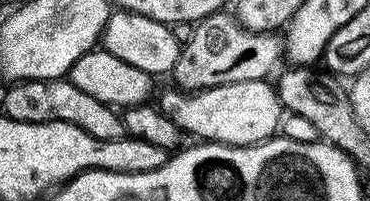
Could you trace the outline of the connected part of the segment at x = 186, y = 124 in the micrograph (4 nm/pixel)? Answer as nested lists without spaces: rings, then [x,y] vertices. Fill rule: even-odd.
[[[236,81],[227,87],[197,93],[174,91],[163,97],[160,107],[165,118],[181,127],[187,136],[199,135],[199,140],[225,143],[228,147],[254,147],[258,143],[267,143],[279,134],[278,122],[284,116],[284,108],[278,100],[277,90],[269,82]]]

